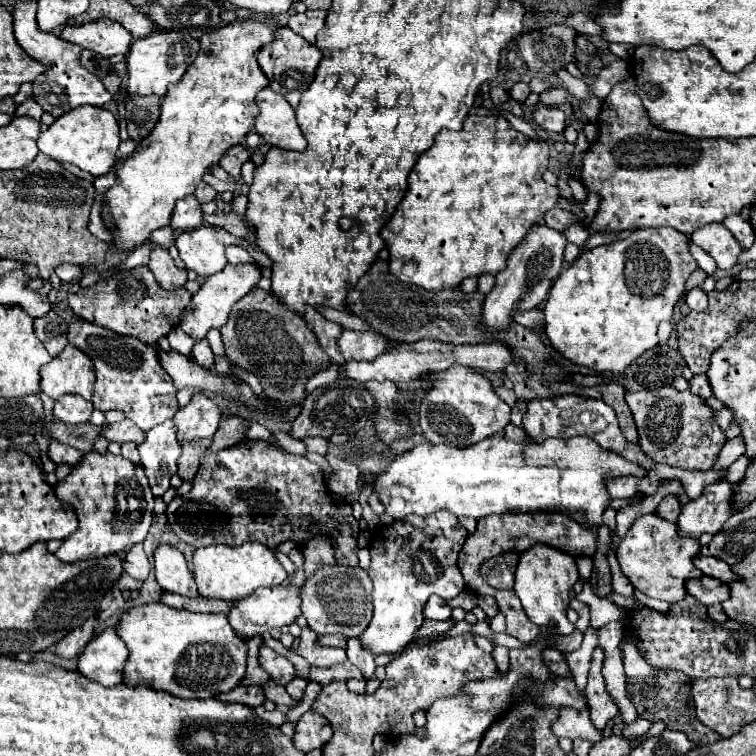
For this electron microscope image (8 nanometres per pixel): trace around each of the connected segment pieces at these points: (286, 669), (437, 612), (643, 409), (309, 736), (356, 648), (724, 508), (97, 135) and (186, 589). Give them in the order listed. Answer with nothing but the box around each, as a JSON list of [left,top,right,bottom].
[[260,644,296,684],[424,596,452,620],[626,386,728,470],[294,712,332,752],[346,638,376,680],[676,482,732,538],[38,106,120,176],[154,546,198,598]]

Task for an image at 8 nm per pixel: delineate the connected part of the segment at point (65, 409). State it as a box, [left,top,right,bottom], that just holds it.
[54,396,94,422]

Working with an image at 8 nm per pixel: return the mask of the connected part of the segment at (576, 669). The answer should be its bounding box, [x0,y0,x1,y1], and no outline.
[566,628,598,696]

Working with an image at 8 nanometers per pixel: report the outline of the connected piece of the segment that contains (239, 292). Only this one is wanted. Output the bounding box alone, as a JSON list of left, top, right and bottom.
[180,264,260,340]

